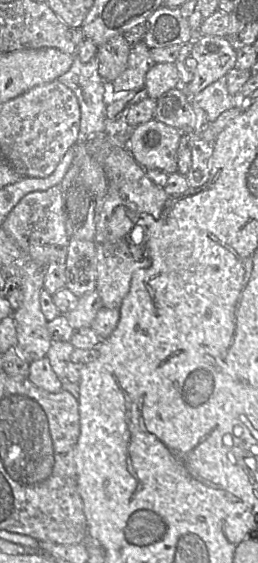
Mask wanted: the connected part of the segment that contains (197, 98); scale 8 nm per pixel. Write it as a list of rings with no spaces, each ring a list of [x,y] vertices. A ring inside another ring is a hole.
[[[226,76],[194,95],[192,105],[202,109],[209,122],[214,122],[225,111],[242,106],[241,97],[229,93]]]

